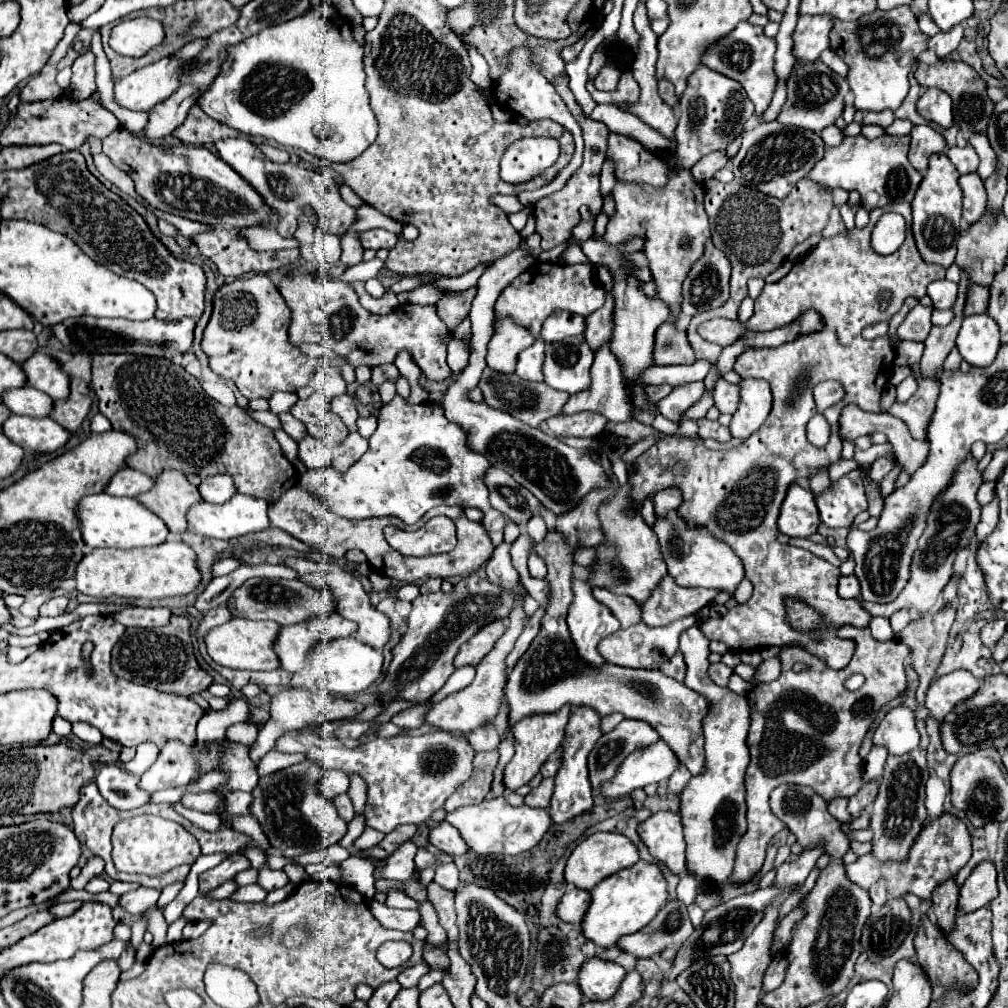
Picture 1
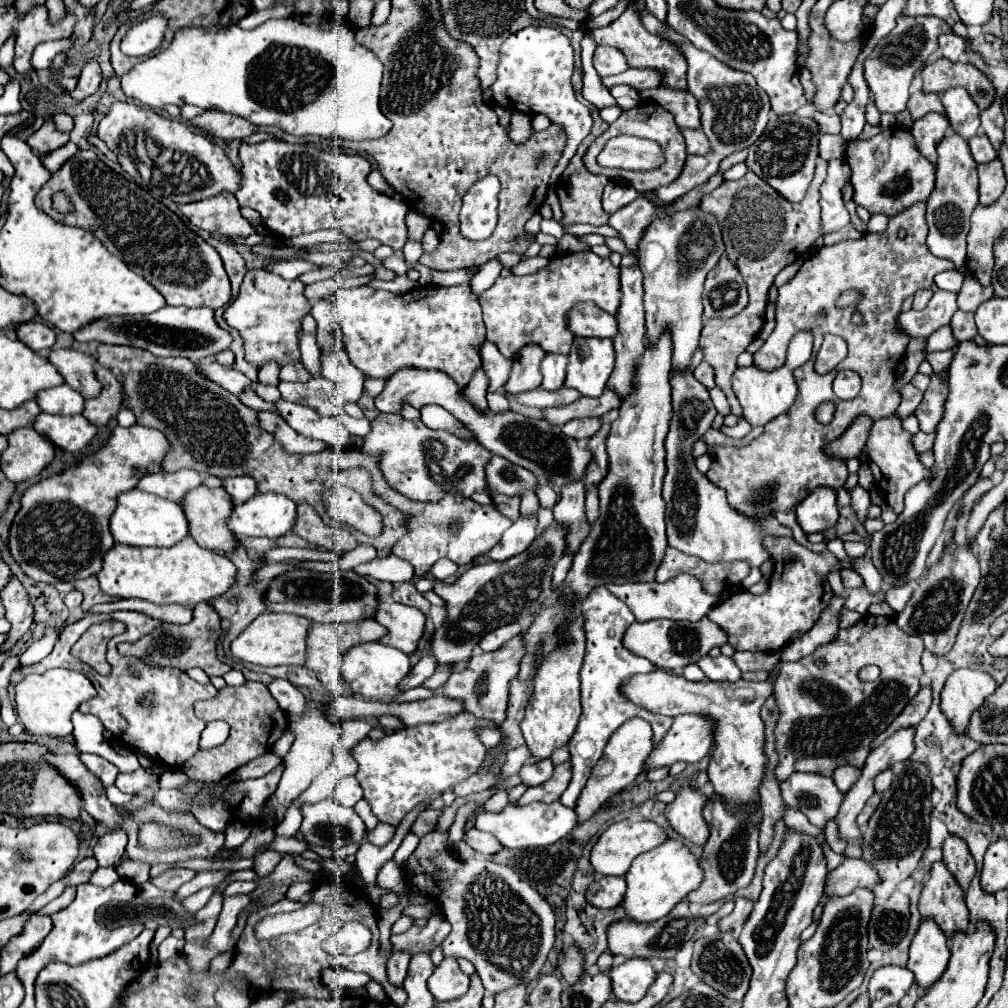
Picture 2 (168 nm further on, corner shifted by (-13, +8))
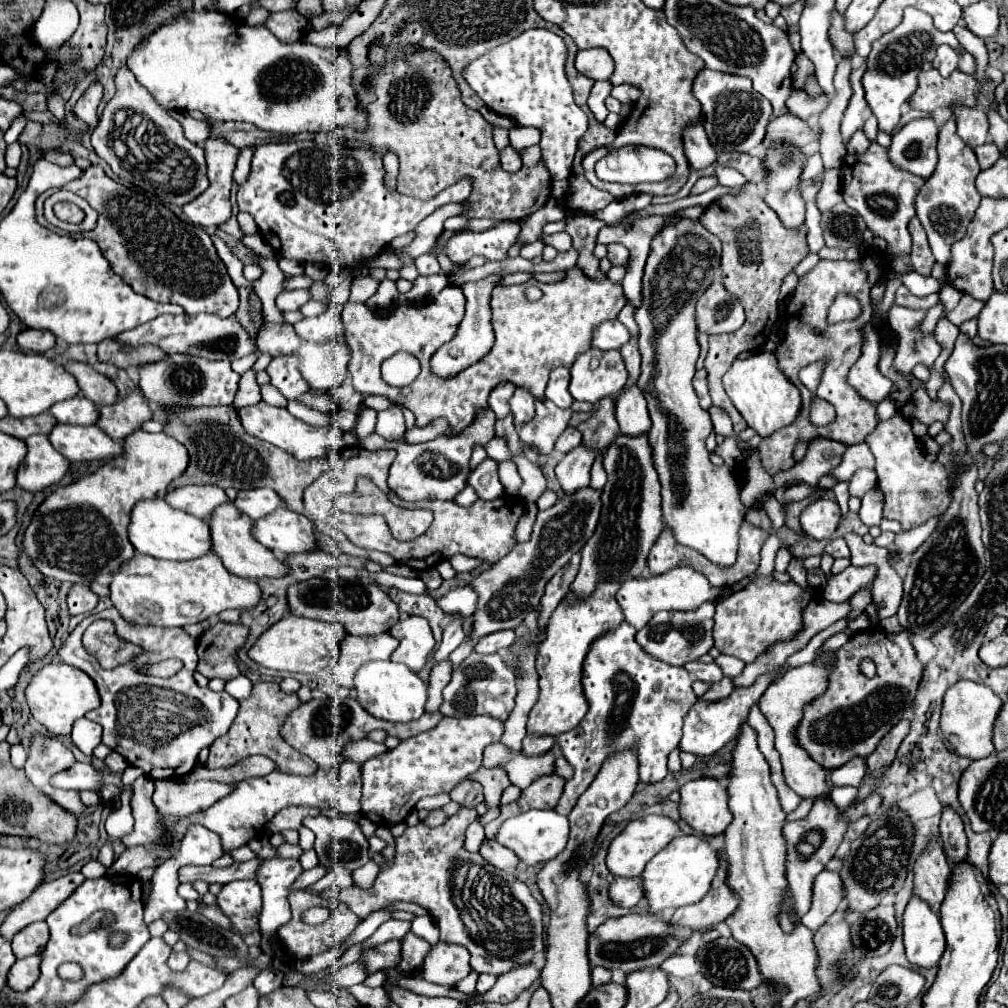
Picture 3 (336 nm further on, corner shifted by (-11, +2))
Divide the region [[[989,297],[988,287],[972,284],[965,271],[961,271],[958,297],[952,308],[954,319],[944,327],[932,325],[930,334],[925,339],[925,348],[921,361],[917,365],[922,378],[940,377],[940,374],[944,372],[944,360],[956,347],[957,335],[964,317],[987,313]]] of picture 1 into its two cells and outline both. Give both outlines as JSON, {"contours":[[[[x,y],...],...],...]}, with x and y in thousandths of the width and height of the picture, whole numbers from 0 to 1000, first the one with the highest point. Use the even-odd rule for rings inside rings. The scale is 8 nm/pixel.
{"contours":[[[[953,269],[953,278],[950,281],[950,295],[947,300],[946,316],[941,322],[930,324],[925,322],[924,328],[920,336],[918,336],[918,345],[912,358],[912,369],[915,375],[933,374],[937,369],[937,357],[938,357],[943,347],[948,344],[948,336],[956,317],[955,305],[958,301],[958,291],[960,285],[964,283],[957,269]]],[[[964,282],[959,287],[958,301],[955,305],[955,314],[964,312],[979,311],[982,290],[980,285]]]]}

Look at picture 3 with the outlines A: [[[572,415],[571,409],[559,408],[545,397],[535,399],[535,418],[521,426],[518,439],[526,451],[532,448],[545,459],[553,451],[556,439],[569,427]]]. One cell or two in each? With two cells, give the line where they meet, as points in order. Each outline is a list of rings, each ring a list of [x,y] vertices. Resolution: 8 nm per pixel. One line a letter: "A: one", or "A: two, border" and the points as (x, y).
A: one

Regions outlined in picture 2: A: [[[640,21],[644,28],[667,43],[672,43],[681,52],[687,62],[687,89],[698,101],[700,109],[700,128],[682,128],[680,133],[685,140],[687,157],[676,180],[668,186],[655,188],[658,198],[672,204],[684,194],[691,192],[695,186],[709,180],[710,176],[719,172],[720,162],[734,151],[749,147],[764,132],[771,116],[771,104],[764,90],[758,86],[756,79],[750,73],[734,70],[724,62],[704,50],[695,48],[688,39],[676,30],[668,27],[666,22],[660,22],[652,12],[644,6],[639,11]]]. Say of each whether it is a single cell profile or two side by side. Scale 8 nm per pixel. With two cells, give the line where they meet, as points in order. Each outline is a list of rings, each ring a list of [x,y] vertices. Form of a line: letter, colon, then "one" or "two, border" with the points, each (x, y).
A: two, border (701, 127), (703, 134), (708, 140), (708, 150), (702, 154), (687, 155)

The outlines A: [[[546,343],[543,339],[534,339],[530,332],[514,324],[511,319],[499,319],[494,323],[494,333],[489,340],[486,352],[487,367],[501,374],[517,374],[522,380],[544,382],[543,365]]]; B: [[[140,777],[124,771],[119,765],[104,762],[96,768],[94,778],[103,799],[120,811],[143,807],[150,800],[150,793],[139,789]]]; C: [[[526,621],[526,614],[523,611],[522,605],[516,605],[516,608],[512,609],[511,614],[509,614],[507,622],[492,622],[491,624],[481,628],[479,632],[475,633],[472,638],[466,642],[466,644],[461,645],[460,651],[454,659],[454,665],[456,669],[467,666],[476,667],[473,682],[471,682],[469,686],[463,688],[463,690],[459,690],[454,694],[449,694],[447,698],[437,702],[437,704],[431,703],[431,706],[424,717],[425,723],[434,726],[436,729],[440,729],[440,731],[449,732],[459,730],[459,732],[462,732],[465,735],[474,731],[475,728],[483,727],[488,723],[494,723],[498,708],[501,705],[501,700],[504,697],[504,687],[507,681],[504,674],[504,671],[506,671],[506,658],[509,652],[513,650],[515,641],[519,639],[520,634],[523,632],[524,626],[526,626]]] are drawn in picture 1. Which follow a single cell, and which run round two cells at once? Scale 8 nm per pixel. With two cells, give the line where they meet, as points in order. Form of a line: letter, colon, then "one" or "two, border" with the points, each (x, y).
A: two, border (535, 339), (518, 355), (514, 373)
B: one
C: two, border (506, 622), (504, 632), (479, 661), (477, 666)

